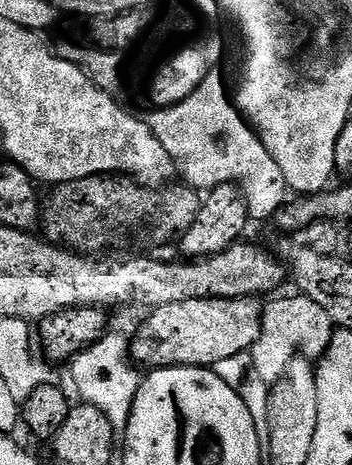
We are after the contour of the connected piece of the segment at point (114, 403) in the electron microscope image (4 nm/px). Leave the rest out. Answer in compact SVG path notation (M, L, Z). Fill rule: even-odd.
M107 332L94 342L86 350L80 353L69 363L70 378L78 389L78 394L83 403L87 406L100 408L106 419L114 425L115 431L125 431L134 397L140 385L140 374L132 365L128 357L128 342L118 334Z

